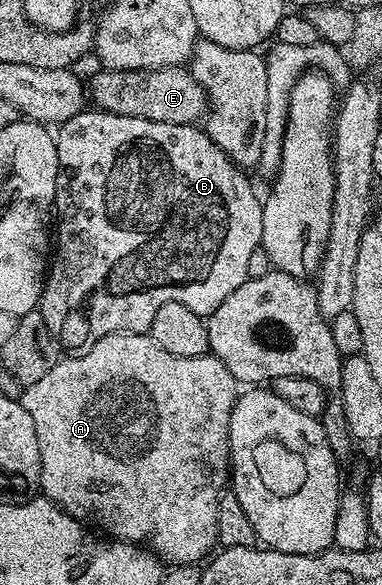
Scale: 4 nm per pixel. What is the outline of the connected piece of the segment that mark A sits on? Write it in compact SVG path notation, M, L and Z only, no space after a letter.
M113 333L104 335L91 349L77 355L66 355L50 368L48 375L36 379L36 383L25 386L21 395L24 411L32 415L32 423L36 423L36 439L40 443L40 479L41 492L58 508L72 515L77 521L99 525L103 534L111 538L128 541L143 546L157 555L163 562L174 565L189 565L201 562L201 557L218 545L216 531L216 513L220 507L220 495L227 492L231 480L230 471L230 420L232 411L240 396L239 382L213 355L205 357L185 357L171 355L164 351L160 343L156 343L146 333Z

